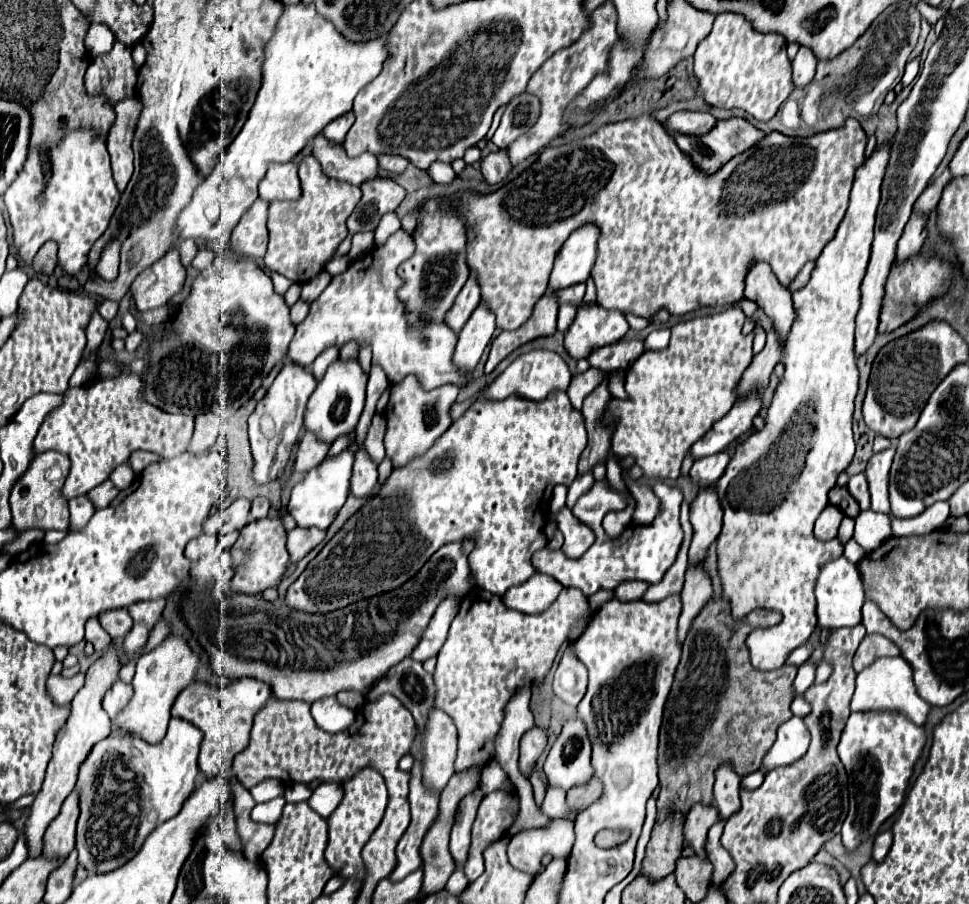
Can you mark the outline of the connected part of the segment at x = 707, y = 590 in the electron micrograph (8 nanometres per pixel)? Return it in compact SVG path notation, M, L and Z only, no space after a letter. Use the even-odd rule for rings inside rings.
M703 566L699 568L689 568L685 574L685 586L681 592L683 600L683 610L679 616L679 628L677 628L677 640L683 642L695 616L705 608L705 604L711 600L711 580L705 574Z

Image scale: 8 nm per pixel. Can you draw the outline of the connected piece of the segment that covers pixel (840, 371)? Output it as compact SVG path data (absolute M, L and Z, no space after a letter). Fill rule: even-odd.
M889 144L877 148L875 154L867 158L867 162L855 172L849 208L837 228L835 238L823 248L807 286L793 294L797 320L787 336L783 354L785 374L769 406L765 428L753 432L741 444L725 474L715 484L719 502L723 506L723 530L721 538L717 538L717 572L723 586L723 598L729 598L731 616L741 620L757 608L779 610L783 614L783 620L777 626L765 628L765 632L751 632L747 636L751 664L757 670L773 670L783 666L787 654L807 642L817 626L815 580L819 578L819 568L823 568L827 560L835 560L835 556L843 554L843 544L839 544L839 538L819 540L813 534L813 524L827 506L827 492L835 486L837 474L849 466L855 454L851 416L859 374L853 352L853 330L861 298L859 286L869 262L875 212L887 160Z

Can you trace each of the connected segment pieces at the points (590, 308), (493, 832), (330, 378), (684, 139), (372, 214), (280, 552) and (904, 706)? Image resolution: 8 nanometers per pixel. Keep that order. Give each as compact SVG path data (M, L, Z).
M581 304L565 332L565 348L575 360L579 360L595 346L619 342L627 330L629 324L625 314L599 308L599 304Z
M499 788L481 800L471 830L469 858L465 864L465 874L469 880L475 880L483 872L483 850L507 834L517 812L519 796L515 790L509 792Z
M337 360L335 364L331 364L327 368L325 378L317 384L315 392L307 400L305 430L315 434L317 440L323 440L325 444L333 444L339 436L353 432L365 406L365 386L367 386L367 374L361 370L359 362Z
M733 116L733 118L727 118L727 120L719 120L715 124L715 128L703 136L689 136L689 134L675 134L675 140L679 144L679 148L689 154L695 162L697 168L705 170L707 174L713 174L717 172L727 160L731 160L733 156L745 152L747 148L751 148L753 144L757 144L761 138L765 136L763 130L755 128L747 118L739 118L739 116Z
M375 176L375 180L367 180L367 184L361 184L363 198L347 218L349 234L375 230L381 216L385 212L393 212L401 200L405 198L405 188L399 186L391 178Z
M279 516L255 520L239 530L239 538L231 548L235 576L231 580L231 588L241 594L261 594L267 588L273 588L281 582L283 574L289 568L289 552L287 552L287 532Z
M885 656L877 658L871 666L867 666L863 672L856 676L855 694L851 700L851 710L879 710L879 712L897 712L913 720L913 724L923 724L929 712L929 704L917 694L917 688L913 684L913 670L903 660L903 656Z

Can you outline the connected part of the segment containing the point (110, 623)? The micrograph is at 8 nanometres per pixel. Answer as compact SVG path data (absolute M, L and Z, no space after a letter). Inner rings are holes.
M119 608L119 612L103 612L103 616L99 616L99 622L111 634L113 640L123 638L133 626L133 620L131 620L127 608Z

